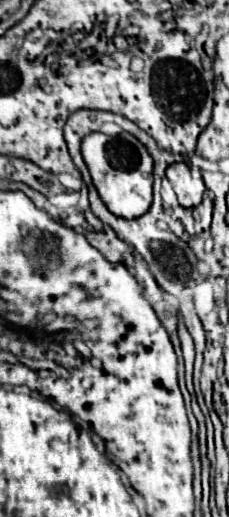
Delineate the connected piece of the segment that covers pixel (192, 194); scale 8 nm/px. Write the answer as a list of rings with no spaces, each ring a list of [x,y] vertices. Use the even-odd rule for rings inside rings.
[[[174,163],[166,169],[166,177],[172,183],[178,203],[182,207],[196,207],[202,201],[202,193],[204,193],[204,181],[202,177],[196,173],[192,173],[192,169],[186,163]]]

